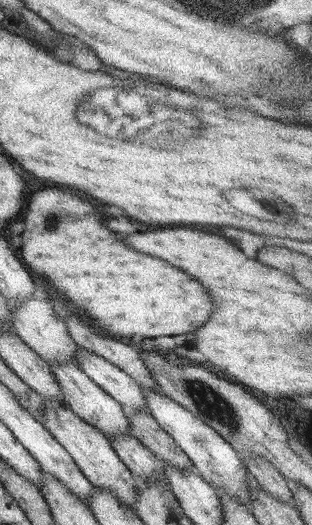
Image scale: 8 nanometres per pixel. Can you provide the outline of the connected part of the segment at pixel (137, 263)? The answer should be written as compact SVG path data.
M57 187L43 189L43 191L33 193L33 195L27 199L25 207L21 209L21 216L19 219L25 222L25 229L22 232L23 235L21 235L23 239L16 240L23 241L23 247L21 247L21 251L18 251L18 253L21 253L19 256L21 260L23 260L23 263L28 265L33 273L45 277L47 283L53 287L53 291L65 293L65 297L77 307L77 313L91 317L91 319L93 319L93 325L99 327L99 331L103 329L103 331L105 331L107 335L111 335L111 337L134 337L137 339L139 335L149 338L157 338L159 335L181 335L181 333L189 333L189 331L195 331L195 329L203 327L203 323L207 323L209 317L211 317L211 313L215 311L215 303L213 303L209 291L207 291L197 279L191 279L189 275L185 275L185 271L173 267L171 263L165 263L163 259L157 259L157 257L151 257L151 255L145 255L145 253L139 253L139 251L133 251L131 247L127 247L127 245L123 243L123 237L125 237L125 235L117 235L117 233L109 231L109 229L103 225L103 223L105 223L105 217L103 217L99 211L95 213L95 203L91 203L89 199L79 199L79 195L75 195L75 193L71 193L71 191L65 191L65 189L57 189Z

